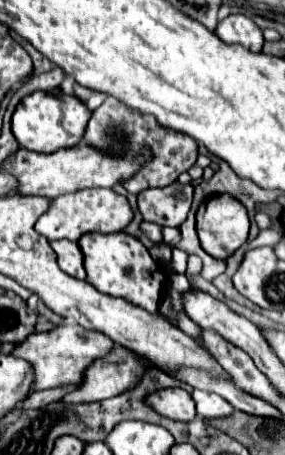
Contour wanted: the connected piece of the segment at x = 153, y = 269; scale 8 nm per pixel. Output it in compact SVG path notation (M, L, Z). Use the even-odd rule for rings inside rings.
M124 231L110 235L86 233L84 237L80 237L78 245L84 253L86 281L92 287L96 287L100 293L140 305L148 313L158 311L158 303L162 299L162 287L166 283L166 273L162 273L162 267L150 257L148 249L144 249L144 245L136 237Z

